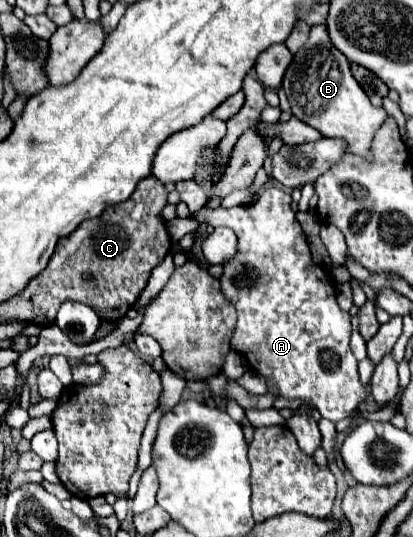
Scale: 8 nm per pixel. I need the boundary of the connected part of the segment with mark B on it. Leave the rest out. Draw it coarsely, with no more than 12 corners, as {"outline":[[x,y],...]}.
{"outline":[[323,24],[283,76],[291,112],[373,160],[387,112]]}

